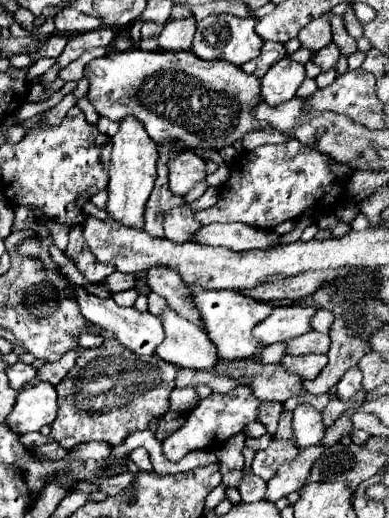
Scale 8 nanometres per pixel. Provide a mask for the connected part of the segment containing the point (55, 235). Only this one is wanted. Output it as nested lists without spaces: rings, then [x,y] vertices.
[[[38,220],[38,224],[46,226],[46,230],[50,232],[50,236],[52,236],[52,240],[54,240],[54,244],[60,248],[60,252],[66,252],[70,225],[58,224],[58,222],[52,222],[52,220]]]

